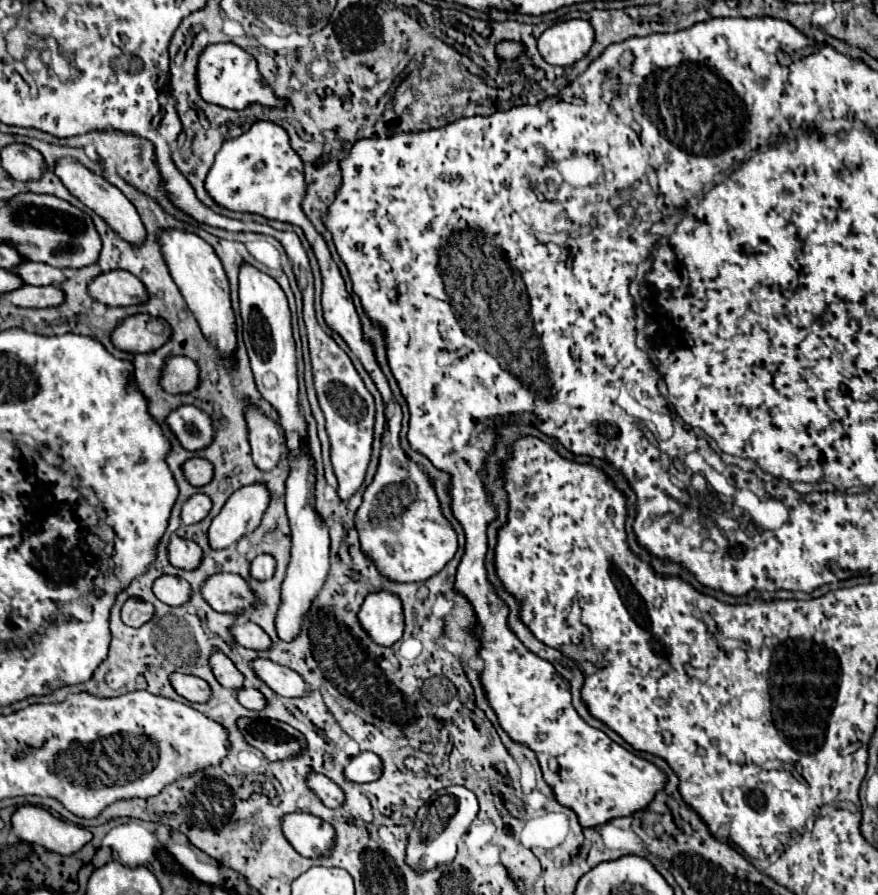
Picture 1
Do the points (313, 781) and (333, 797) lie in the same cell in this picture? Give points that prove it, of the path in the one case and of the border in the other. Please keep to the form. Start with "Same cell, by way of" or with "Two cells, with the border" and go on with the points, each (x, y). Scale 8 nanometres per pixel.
Same cell, by way of (332, 793)

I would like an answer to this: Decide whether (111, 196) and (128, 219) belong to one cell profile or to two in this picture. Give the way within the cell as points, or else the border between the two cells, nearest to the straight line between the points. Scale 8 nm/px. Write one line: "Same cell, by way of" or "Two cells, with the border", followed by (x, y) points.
Same cell, by way of (114, 211)

